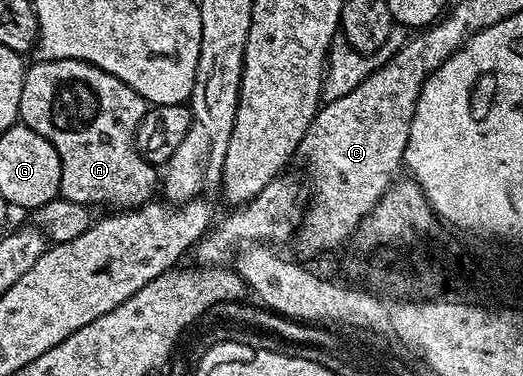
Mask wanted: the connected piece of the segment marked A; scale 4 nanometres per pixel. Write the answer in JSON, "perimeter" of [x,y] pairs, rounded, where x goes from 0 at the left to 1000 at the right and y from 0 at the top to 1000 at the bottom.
{"perimeter":[[[76,157],[50,184],[40,229],[36,319],[78,356],[109,399],[117,420],[113,521],[132,537],[168,548],[207,543],[212,559],[249,559],[283,540],[300,511],[300,447],[258,391],[258,359],[285,285],[231,207],[178,176],[166,160]]]}

